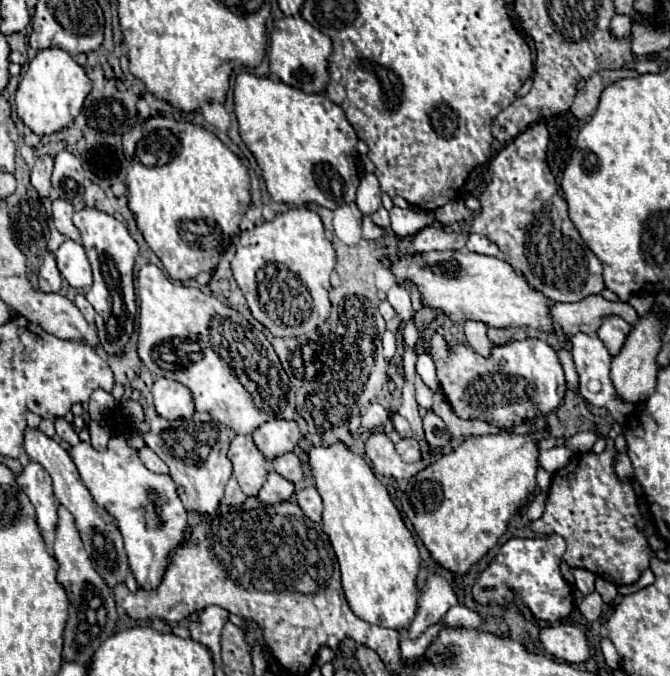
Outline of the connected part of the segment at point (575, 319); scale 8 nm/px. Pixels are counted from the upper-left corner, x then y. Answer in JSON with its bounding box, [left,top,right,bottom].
[550,295,638,339]

